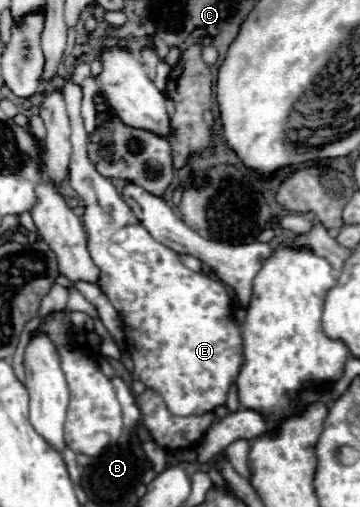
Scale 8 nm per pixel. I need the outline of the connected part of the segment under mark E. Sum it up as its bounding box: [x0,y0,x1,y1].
[64,77,242,415]

